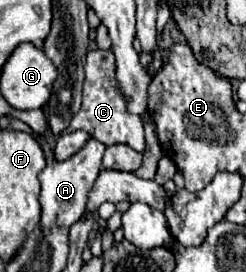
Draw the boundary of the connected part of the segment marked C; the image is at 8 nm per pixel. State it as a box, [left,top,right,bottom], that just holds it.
[68,49,146,153]

